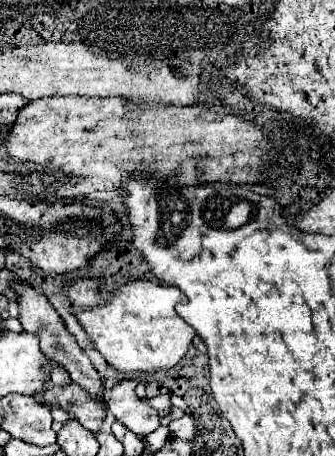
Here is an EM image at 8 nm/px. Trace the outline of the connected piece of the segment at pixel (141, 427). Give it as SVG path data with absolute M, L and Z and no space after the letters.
M121 381L107 393L107 407L113 417L139 437L147 437L159 427L159 413L135 395L137 381Z

